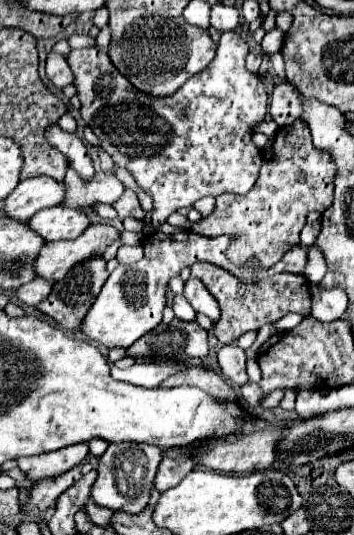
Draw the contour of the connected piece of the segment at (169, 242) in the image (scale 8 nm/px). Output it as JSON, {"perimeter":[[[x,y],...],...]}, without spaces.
{"perimeter":[[[192,231],[166,235],[154,235],[148,241],[144,239],[144,257],[132,265],[118,265],[110,277],[106,279],[100,295],[88,309],[86,317],[82,319],[80,331],[100,345],[114,349],[114,347],[130,347],[138,341],[146,331],[152,331],[162,321],[162,311],[166,307],[166,289],[170,277],[178,275],[182,267],[190,267],[196,261],[216,263],[218,267],[236,273],[238,267],[226,257],[228,245],[232,237],[222,235],[214,239],[206,239]]]}

